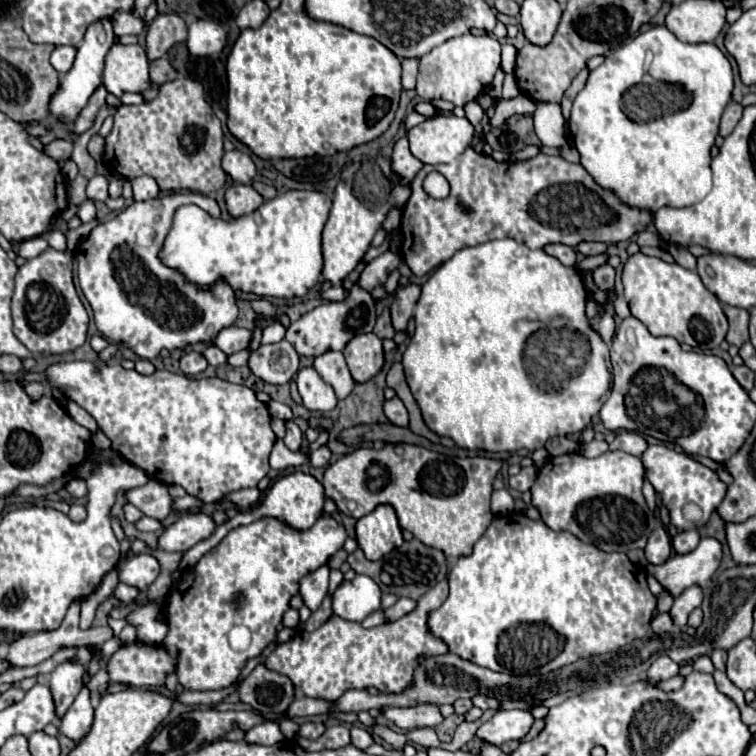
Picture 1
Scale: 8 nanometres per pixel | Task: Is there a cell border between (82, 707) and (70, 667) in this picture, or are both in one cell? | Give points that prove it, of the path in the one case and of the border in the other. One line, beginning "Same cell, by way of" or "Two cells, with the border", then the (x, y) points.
Two cells, with the border (59, 718), (62, 718), (62, 715), (66, 713), (84, 685)

